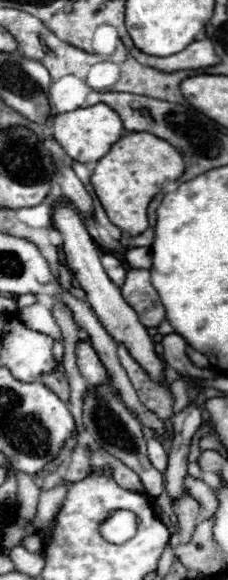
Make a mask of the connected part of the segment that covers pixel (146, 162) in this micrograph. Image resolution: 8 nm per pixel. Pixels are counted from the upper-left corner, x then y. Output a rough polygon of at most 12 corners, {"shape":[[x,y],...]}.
{"shape":[[149,132],[119,138],[91,182],[109,220],[137,236],[149,202],[185,172]]}

